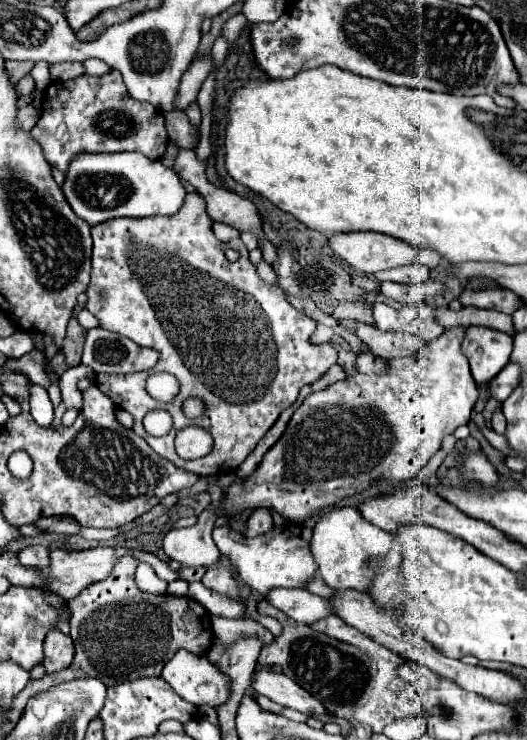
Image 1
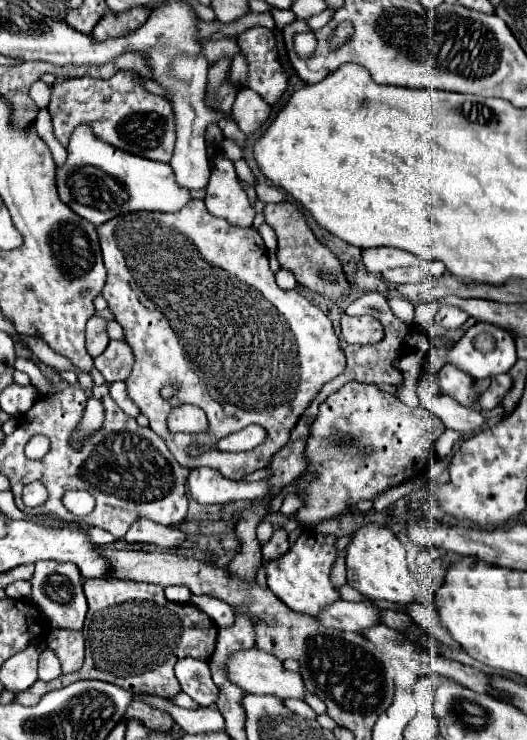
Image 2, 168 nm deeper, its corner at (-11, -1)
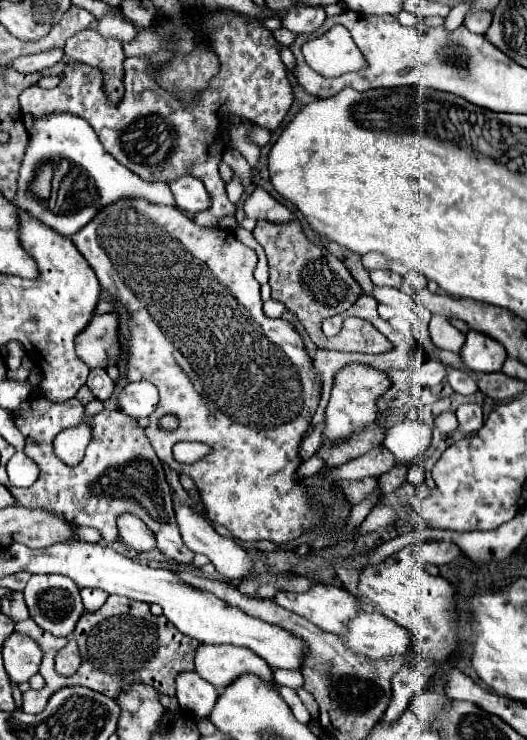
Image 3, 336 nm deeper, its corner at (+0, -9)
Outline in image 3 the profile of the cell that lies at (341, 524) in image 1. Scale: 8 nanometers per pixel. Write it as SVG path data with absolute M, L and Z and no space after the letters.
M402 548L380 564L362 568L358 576L360 596L366 596L378 606L378 610L390 620L412 632L412 662L408 662L394 676L394 690L388 710L384 712L380 724L394 724L410 706L414 696L426 686L428 674L446 660L456 644L456 612L454 612L454 588L442 576L430 576L420 568L412 556L410 548Z

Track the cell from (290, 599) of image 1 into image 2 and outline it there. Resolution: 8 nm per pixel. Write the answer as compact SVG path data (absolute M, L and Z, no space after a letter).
M333 602L327 606L317 620L323 626L337 628L343 632L355 632L361 634L363 630L381 624L381 608L371 602Z

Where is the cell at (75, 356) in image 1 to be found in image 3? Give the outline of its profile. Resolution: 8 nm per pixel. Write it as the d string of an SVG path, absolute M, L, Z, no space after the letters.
M96 314L88 322L88 326L76 336L76 354L90 366L102 366L108 364L108 352L110 360L116 360L120 356L118 346L118 322L116 314Z

